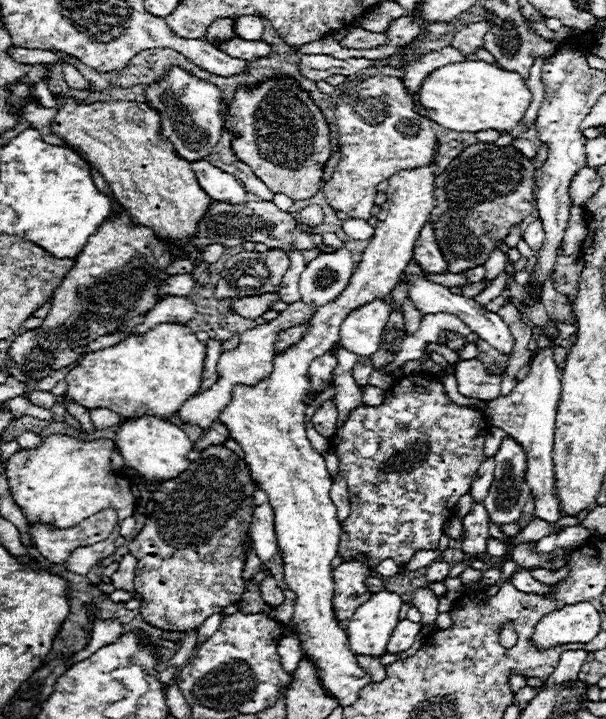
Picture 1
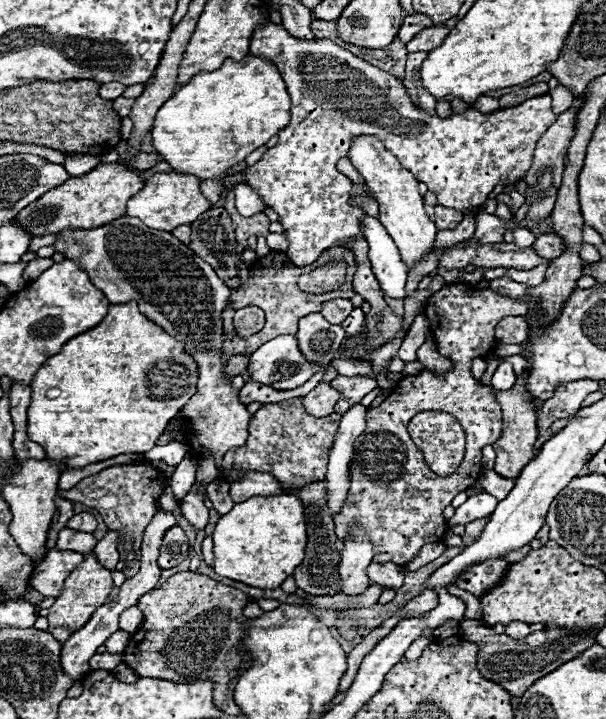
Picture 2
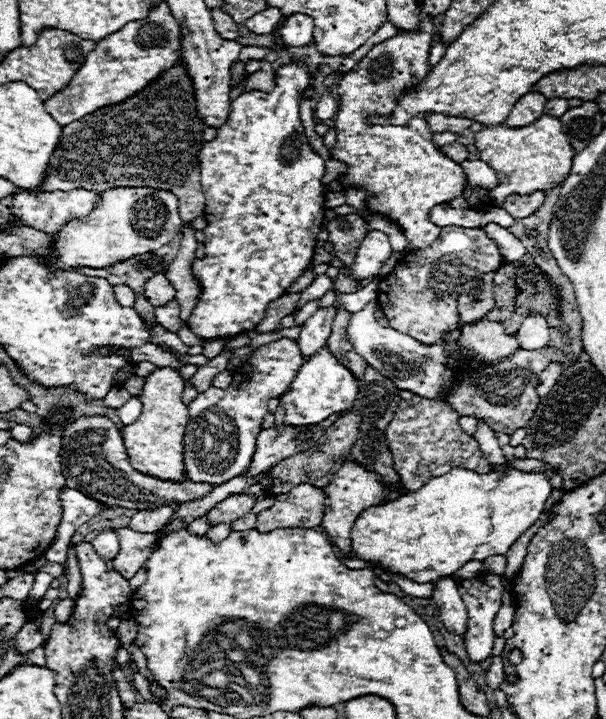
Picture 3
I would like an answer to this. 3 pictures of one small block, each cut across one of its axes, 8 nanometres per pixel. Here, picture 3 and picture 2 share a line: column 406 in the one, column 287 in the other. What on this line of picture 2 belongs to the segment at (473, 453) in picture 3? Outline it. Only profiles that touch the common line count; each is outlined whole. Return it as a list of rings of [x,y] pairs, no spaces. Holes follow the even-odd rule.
[[[290,398],[282,402],[262,404],[262,408],[252,416],[248,426],[248,442],[242,448],[232,448],[222,458],[224,478],[236,480],[244,476],[244,472],[270,472],[284,490],[302,488],[302,484],[310,484],[310,480],[322,480],[326,474],[328,452],[334,442],[334,434],[338,432],[340,414],[330,414],[324,418],[310,416],[306,408],[302,408],[304,398]]]

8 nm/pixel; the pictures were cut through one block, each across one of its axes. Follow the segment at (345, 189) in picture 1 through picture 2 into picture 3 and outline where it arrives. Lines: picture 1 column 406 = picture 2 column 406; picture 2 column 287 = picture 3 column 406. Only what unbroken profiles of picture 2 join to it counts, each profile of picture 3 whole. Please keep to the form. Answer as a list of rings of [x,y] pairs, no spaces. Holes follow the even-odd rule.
[[[426,16],[414,32],[400,32],[376,44],[360,62],[358,70],[350,70],[338,82],[340,110],[336,114],[336,148],[330,150],[334,160],[350,164],[350,170],[342,174],[344,186],[360,184],[366,188],[366,206],[374,212],[390,216],[410,242],[410,248],[402,254],[394,252],[390,260],[380,270],[380,276],[392,272],[402,256],[408,252],[426,248],[432,244],[440,228],[428,222],[426,214],[436,204],[446,204],[456,196],[462,196],[466,186],[464,170],[458,162],[446,158],[432,142],[432,132],[426,118],[416,116],[408,126],[368,126],[366,118],[370,114],[390,114],[394,110],[396,98],[412,84],[424,80],[428,74],[428,52],[434,40],[432,18]]]

